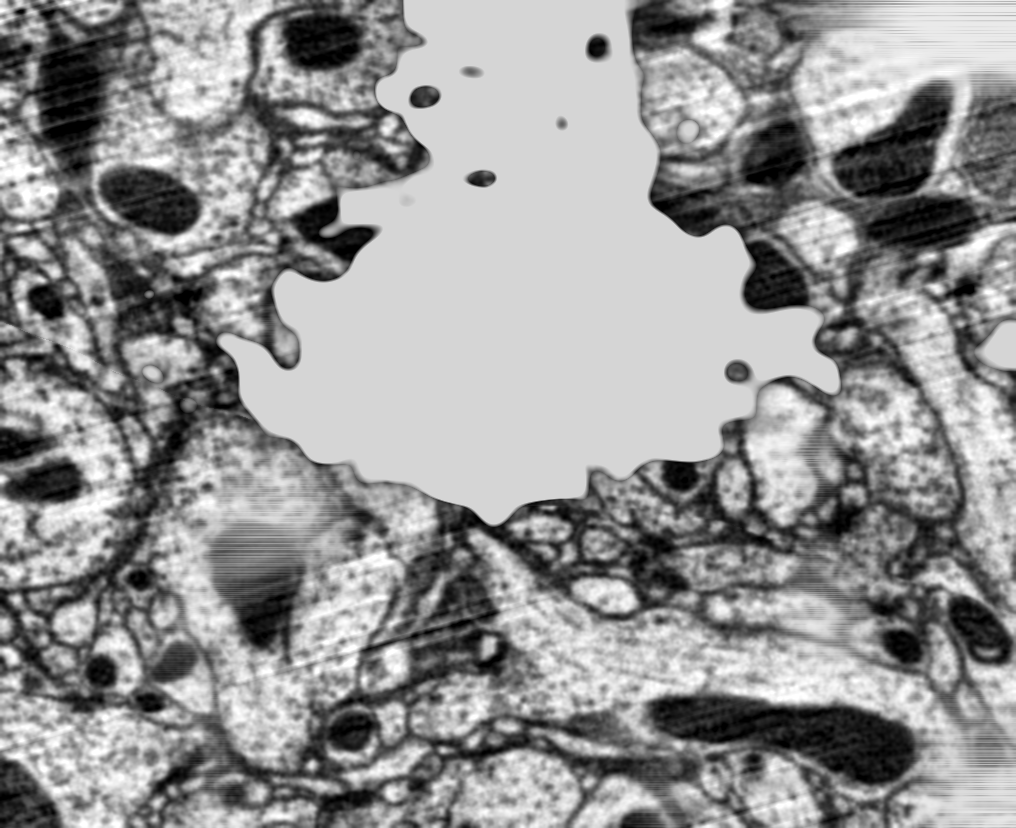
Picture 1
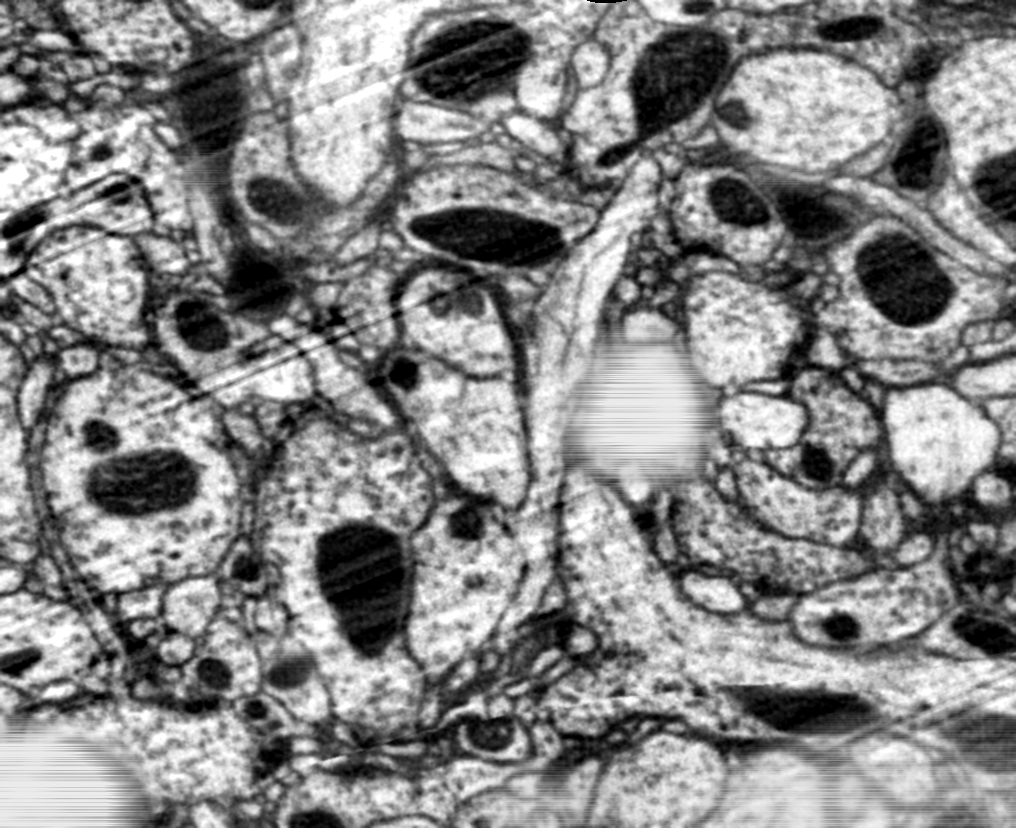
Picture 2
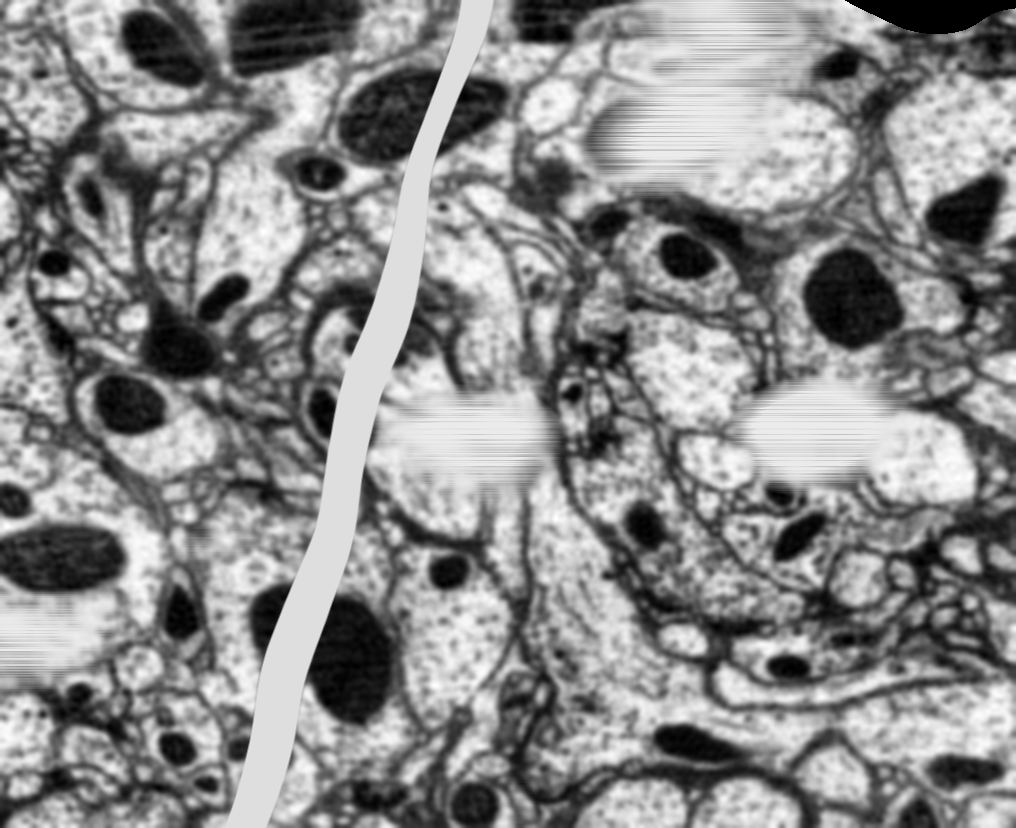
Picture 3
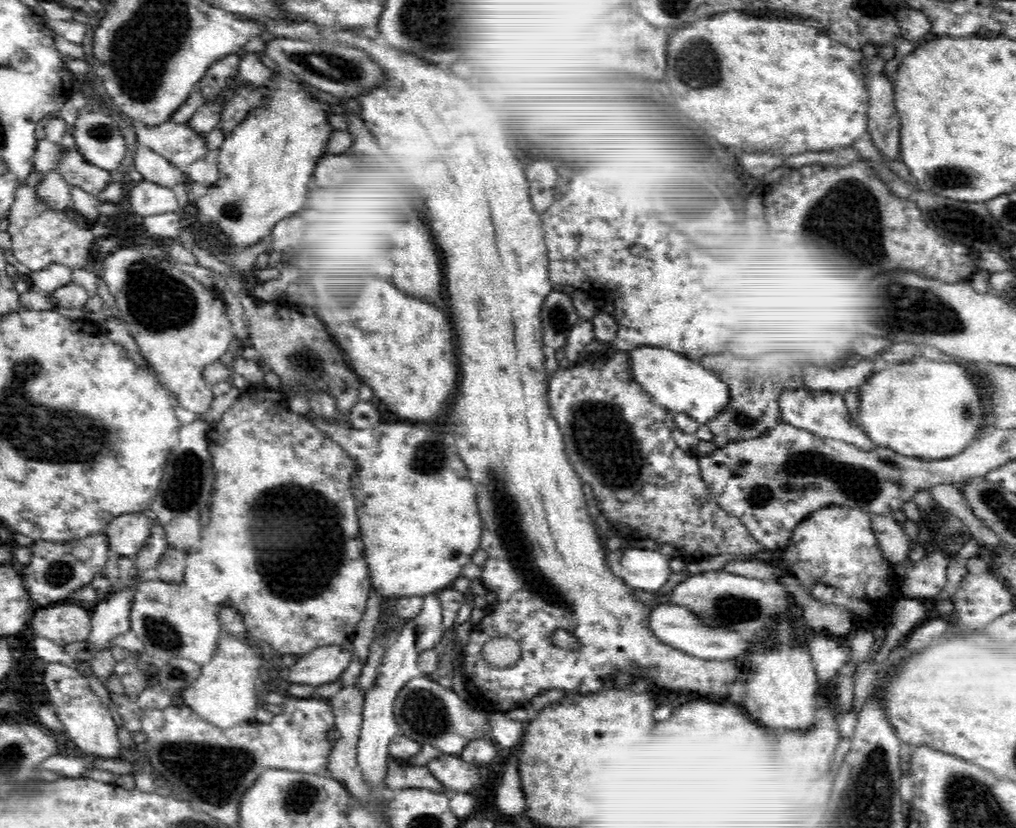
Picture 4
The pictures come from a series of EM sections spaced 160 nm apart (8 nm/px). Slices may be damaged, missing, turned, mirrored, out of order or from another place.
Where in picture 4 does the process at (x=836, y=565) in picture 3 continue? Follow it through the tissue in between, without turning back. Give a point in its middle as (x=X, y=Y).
(x=833, y=552)

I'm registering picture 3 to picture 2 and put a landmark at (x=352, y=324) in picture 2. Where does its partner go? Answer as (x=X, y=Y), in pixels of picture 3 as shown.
(x=275, y=386)

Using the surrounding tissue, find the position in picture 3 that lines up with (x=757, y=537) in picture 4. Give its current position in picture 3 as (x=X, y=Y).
(x=788, y=592)

